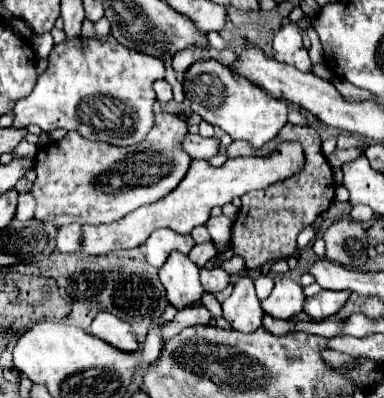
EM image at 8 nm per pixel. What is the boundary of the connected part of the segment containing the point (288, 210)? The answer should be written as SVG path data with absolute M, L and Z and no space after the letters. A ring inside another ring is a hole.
M286 123L276 139L268 141L268 145L264 145L262 149L256 149L256 151L246 141L232 141L232 145L226 149L226 157L236 159L236 157L248 157L248 155L270 155L284 141L296 141L302 145L304 167L298 173L294 173L292 177L270 185L268 189L250 191L250 193L242 195L240 197L242 207L240 207L234 227L232 227L232 253L242 257L246 263L246 269L250 269L250 271L256 271L270 261L292 257L296 253L298 233L306 225L314 223L314 219L320 213L324 213L334 199L332 169L330 169L326 157L322 155L322 149L320 149L322 141L320 141L318 133L310 127L296 127L292 123Z

